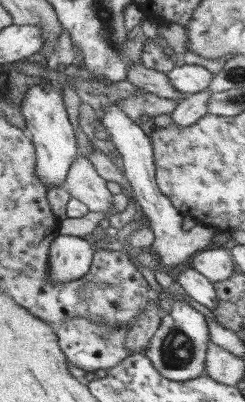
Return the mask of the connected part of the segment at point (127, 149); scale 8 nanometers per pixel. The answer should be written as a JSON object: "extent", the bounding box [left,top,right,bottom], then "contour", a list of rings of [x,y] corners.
{"extent":[102,103,226,278],"contour":[[[110,103],[105,106],[102,124],[110,133],[113,143],[120,154],[120,164],[124,176],[132,186],[137,202],[144,214],[152,222],[151,228],[155,231],[156,241],[151,246],[152,250],[158,254],[163,268],[169,271],[175,278],[184,268],[184,263],[193,256],[207,248],[212,248],[213,238],[218,232],[226,233],[216,227],[198,224],[191,230],[184,230],[184,218],[182,212],[173,205],[169,197],[164,195],[160,189],[156,177],[156,157],[154,156],[154,145],[152,137],[145,134],[145,130],[125,112],[120,104]]]}

